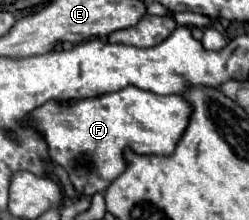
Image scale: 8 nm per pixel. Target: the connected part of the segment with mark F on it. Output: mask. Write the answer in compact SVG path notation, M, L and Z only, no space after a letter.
M128 86L112 94L104 94L102 98L86 98L74 100L68 104L48 102L32 112L32 126L44 134L48 142L50 158L56 160L70 176L74 190L82 196L94 196L98 192L106 192L110 182L114 182L128 166L124 152L132 150L134 154L148 154L148 156L170 156L176 150L186 126L190 122L192 106L186 102L184 96L158 96L148 90Z

